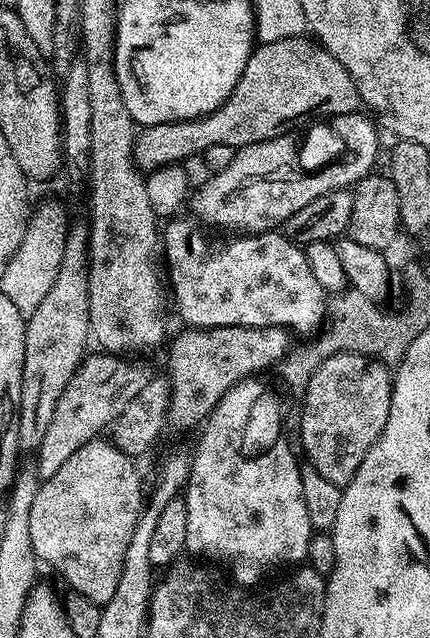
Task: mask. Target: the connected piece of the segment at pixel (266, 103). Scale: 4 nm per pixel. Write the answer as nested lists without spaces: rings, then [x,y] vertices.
[[[307,35],[282,38],[278,42],[260,44],[252,49],[252,56],[246,62],[246,70],[242,70],[242,78],[238,86],[226,98],[218,110],[214,110],[208,116],[201,116],[199,120],[179,120],[169,124],[153,124],[145,127],[144,132],[135,137],[132,146],[132,158],[136,161],[137,168],[145,173],[152,172],[155,168],[161,168],[167,164],[183,162],[191,156],[204,153],[208,146],[230,146],[235,150],[242,149],[248,144],[257,144],[263,140],[272,140],[291,120],[300,120],[311,112],[321,112],[321,117],[344,116],[348,118],[361,107],[360,93],[356,90],[356,83],[352,81],[352,75],[321,46],[315,39]]]

